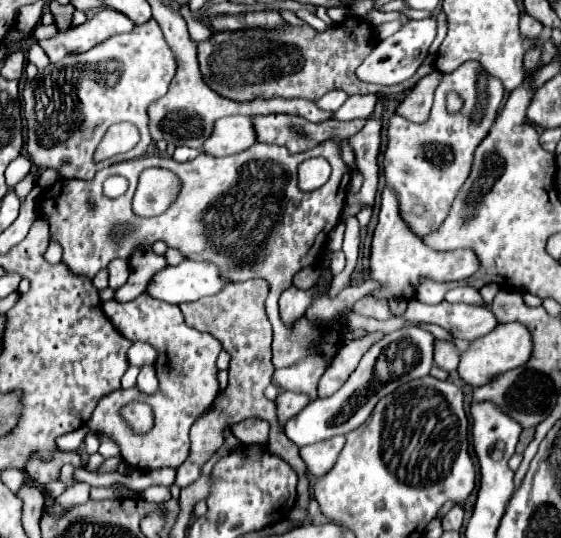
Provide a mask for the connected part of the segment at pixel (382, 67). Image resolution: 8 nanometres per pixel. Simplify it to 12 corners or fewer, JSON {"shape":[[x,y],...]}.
{"shape":[[437,19],[407,21],[357,67],[365,83],[397,85],[415,75]]}

